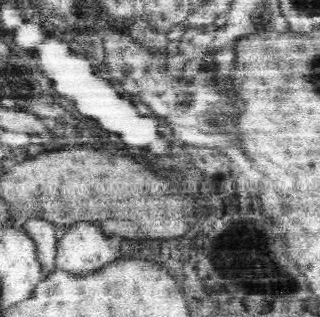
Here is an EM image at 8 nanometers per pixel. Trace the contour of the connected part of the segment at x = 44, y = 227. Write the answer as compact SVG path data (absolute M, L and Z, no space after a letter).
M30 216L25 227L35 240L38 260L42 263L43 273L46 275L55 269L54 254L56 240L59 238L61 227L45 218Z

